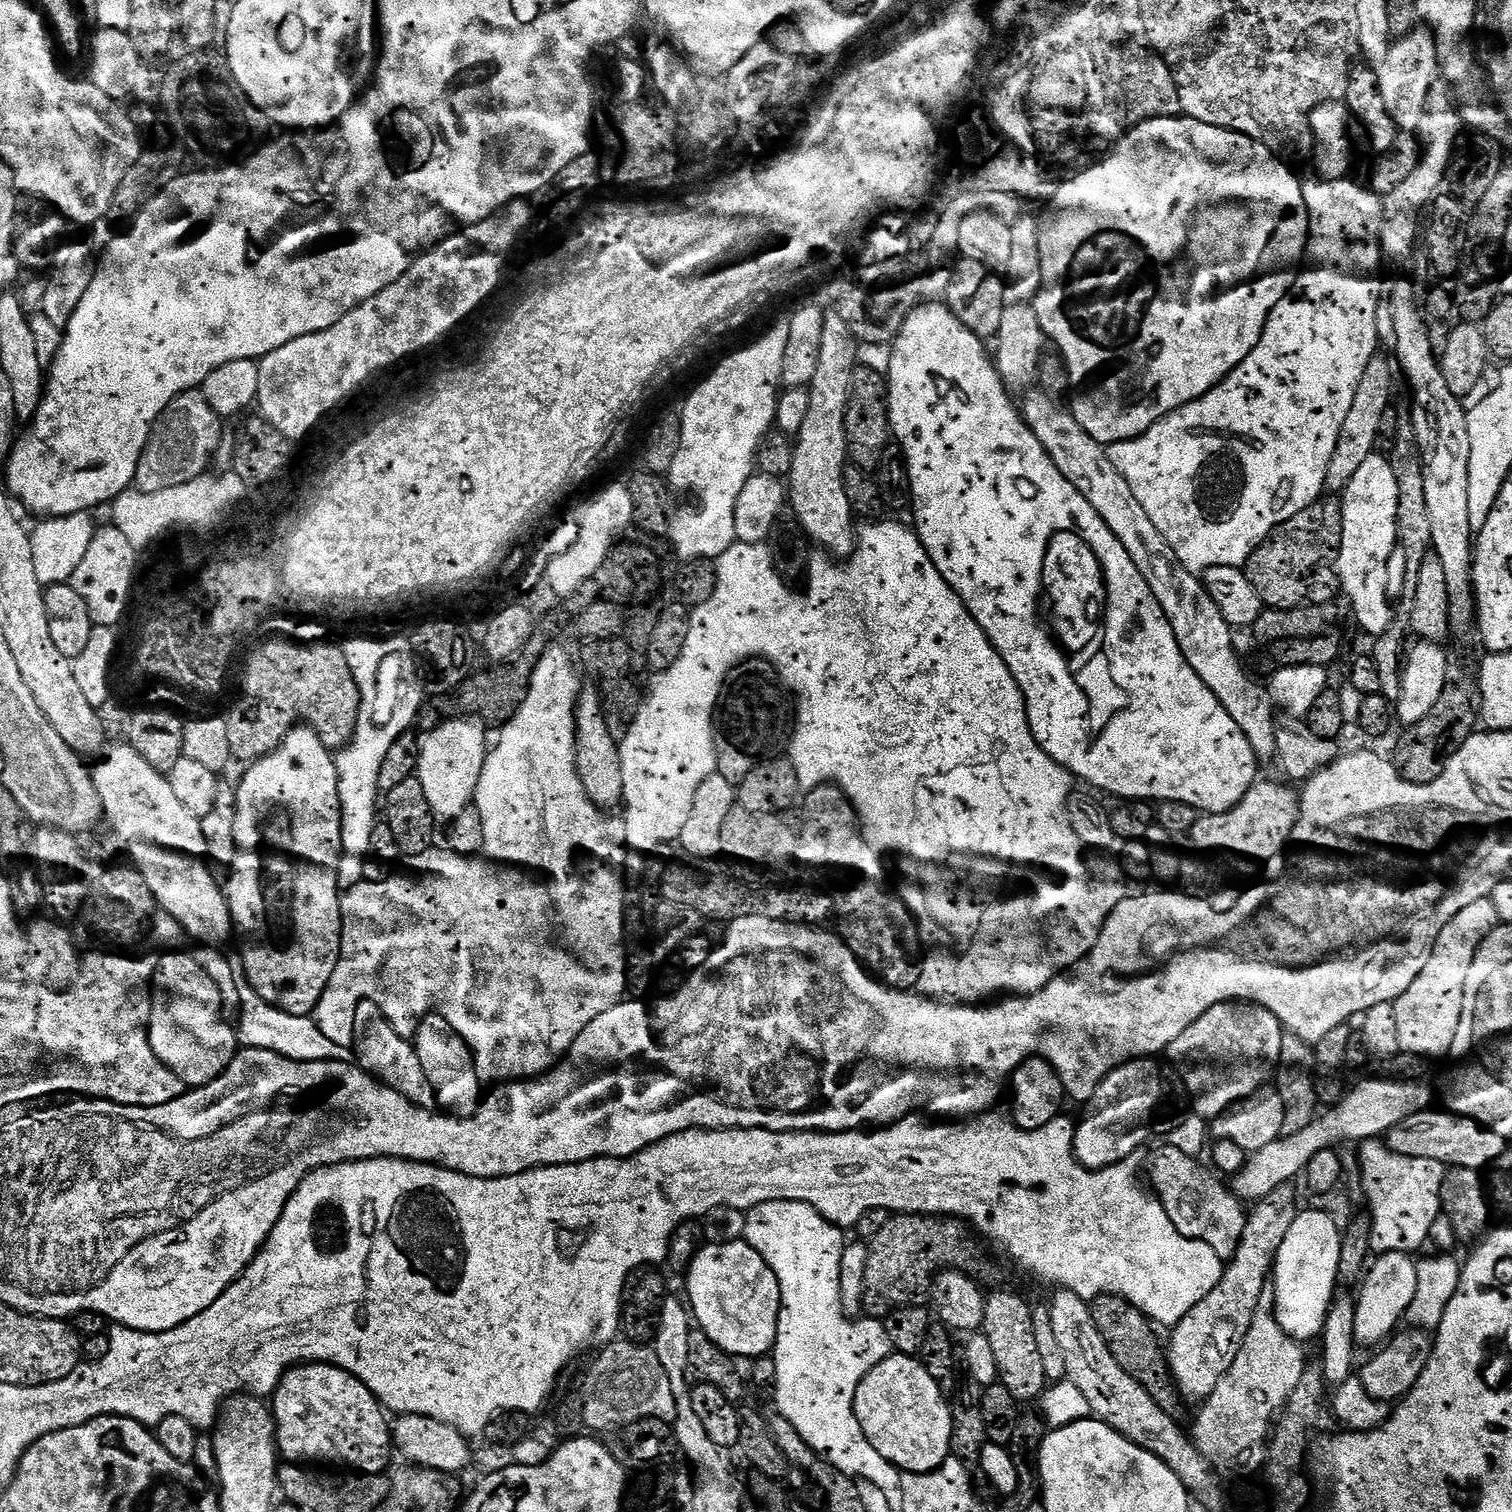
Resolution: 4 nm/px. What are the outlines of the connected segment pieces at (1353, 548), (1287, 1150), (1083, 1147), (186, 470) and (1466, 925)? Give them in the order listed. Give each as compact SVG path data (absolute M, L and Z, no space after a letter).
M1373 454L1366 458L1366 462L1363 462L1362 466L1355 471L1354 476L1350 478L1349 484L1342 491L1342 503L1340 506L1342 510L1342 546L1340 547L1340 553L1336 559L1336 571L1340 573L1340 586L1343 595L1348 595L1348 600L1352 603L1352 612L1356 615L1356 620L1369 632L1372 638L1381 636L1392 625L1392 617L1394 615L1393 601L1388 601L1388 563L1392 560L1392 555L1397 555L1398 541L1396 538L1396 519L1398 518L1398 478L1394 478L1394 470L1392 469L1391 459L1387 455Z
M1411 1078L1392 1080L1364 1080L1347 1089L1340 1097L1340 1103L1321 1111L1309 1126L1294 1135L1275 1140L1262 1150L1249 1155L1245 1165L1233 1175L1230 1182L1231 1191L1242 1202L1250 1204L1264 1200L1278 1186L1291 1183L1299 1173L1307 1169L1312 1158L1322 1150L1335 1149L1342 1142L1360 1144L1371 1139L1387 1135L1390 1129L1398 1126L1402 1118L1410 1118L1410 1114L1427 1112L1433 1107L1432 1092L1427 1083L1417 1082Z
M1152 1058L1131 1060L1114 1069L1083 1105L1084 1117L1078 1120L1072 1139L1076 1160L1083 1168L1095 1170L1120 1164L1143 1142L1144 1128L1146 1132L1154 1113L1161 1107L1160 1095L1163 1097L1166 1092L1166 1080L1160 1077L1156 1063Z
M203 391L183 392L152 425L152 437L138 462L135 487L144 492L167 490L207 473L223 434L222 417L206 402Z
M1489 898L1473 902L1466 910L1458 910L1442 934L1438 934L1430 962L1422 966L1422 974L1414 978L1410 990L1394 1002L1401 1053L1425 1058L1447 1057L1451 1053L1454 1034L1458 1034L1458 1022L1462 1018L1462 994L1466 990L1470 962L1474 962L1482 942L1500 923L1494 902Z

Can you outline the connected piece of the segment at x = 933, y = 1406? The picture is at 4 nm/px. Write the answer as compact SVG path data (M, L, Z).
M893 1354L887 1356L862 1382L856 1391L856 1417L862 1426L862 1434L901 1473L915 1474L932 1472L943 1466L950 1459L952 1410L950 1400L944 1397L945 1389L934 1378L930 1378L930 1370L916 1356Z

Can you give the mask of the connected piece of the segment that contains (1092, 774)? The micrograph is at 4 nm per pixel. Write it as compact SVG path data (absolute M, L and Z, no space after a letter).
M921 303L906 318L902 330L892 341L892 357L890 370L887 374L888 382L888 423L891 435L898 445L904 463L908 466L908 481L912 487L910 493L910 509L916 519L914 531L926 554L934 562L938 574L946 578L946 582L956 591L958 598L966 606L966 610L982 626L1002 662L1010 670L1014 682L1018 682L1024 691L1024 705L1028 711L1030 730L1054 758L1068 772L1071 772L1077 781L1085 780L1092 788L1097 788L1100 794L1121 796L1131 800L1146 800L1161 802L1189 803L1197 808L1200 814L1213 812L1222 814L1229 812L1235 804L1242 802L1242 798L1257 783L1256 767L1258 761L1250 742L1246 742L1246 734L1238 730L1238 722L1226 714L1222 702L1214 698L1210 686L1190 670L1190 662L1182 658L1182 650L1178 650L1178 638L1174 638L1174 630L1170 630L1170 622L1158 606L1158 598L1146 586L1146 578L1138 574L1138 566L1130 562L1130 554L1122 547L1122 542L1114 538L1110 526L1098 518L1098 510L1062 478L1058 466L1046 454L1042 442L1034 438L1034 434L1024 423L1019 407L1012 405L1009 389L1005 388L1004 380L998 374L993 357L986 349L985 341L976 337L943 303Z

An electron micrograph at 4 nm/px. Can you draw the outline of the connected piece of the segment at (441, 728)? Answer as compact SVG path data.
M448 718L420 740L420 757L414 775L422 782L426 802L430 802L437 821L458 818L475 801L478 778L482 778L482 766L490 751L489 741L484 741L483 727L476 718Z

